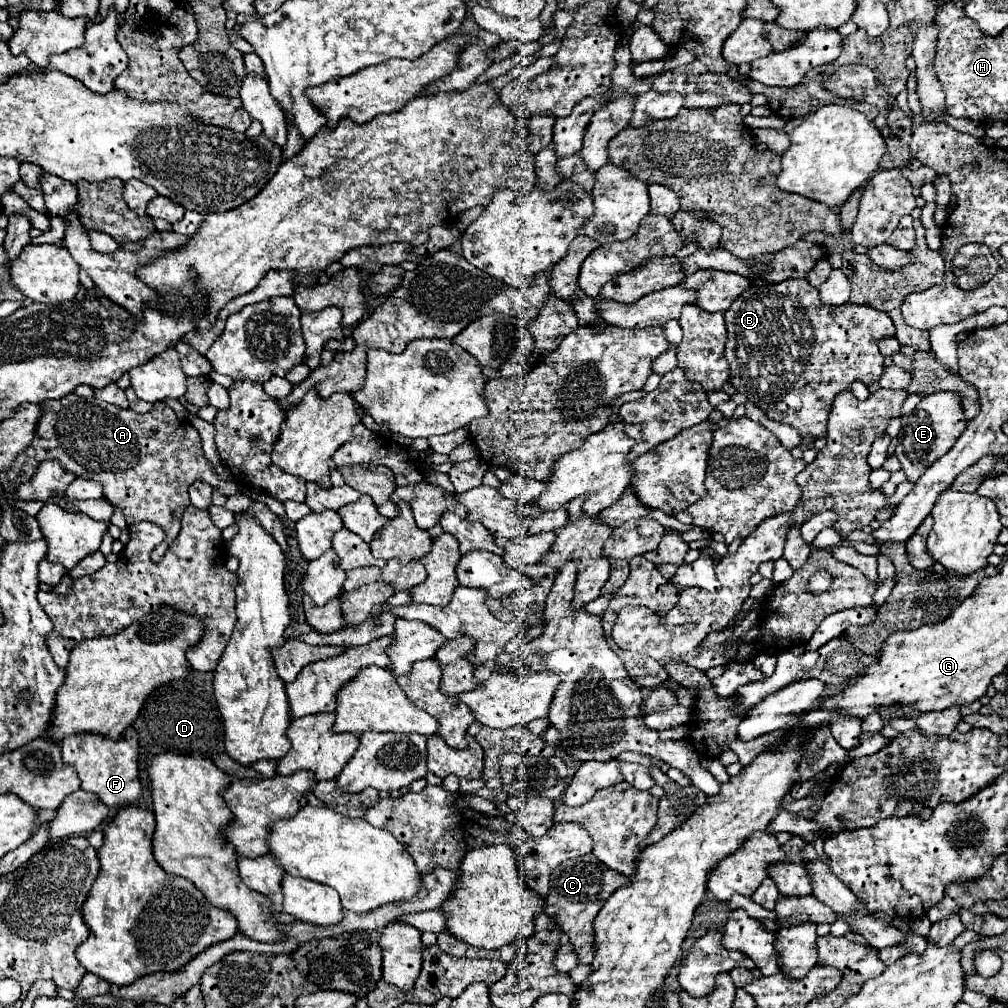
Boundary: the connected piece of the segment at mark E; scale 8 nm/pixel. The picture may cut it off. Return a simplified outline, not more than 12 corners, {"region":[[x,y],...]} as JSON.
{"region":[[926,395],[902,415],[896,457],[906,481],[966,429],[962,397]]}

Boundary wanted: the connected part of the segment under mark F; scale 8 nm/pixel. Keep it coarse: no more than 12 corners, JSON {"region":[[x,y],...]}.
{"region":[[138,733],[66,737],[62,759],[108,807],[130,805]]}

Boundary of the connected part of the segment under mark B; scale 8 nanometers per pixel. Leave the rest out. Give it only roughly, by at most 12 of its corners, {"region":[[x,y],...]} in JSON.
{"region":[[806,279],[724,313],[730,383],[800,437],[880,379],[884,311]]}

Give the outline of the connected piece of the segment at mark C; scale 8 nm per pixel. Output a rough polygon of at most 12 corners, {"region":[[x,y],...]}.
{"region":[[594,855],[558,865],[544,913],[594,959],[594,919],[630,879]]}

